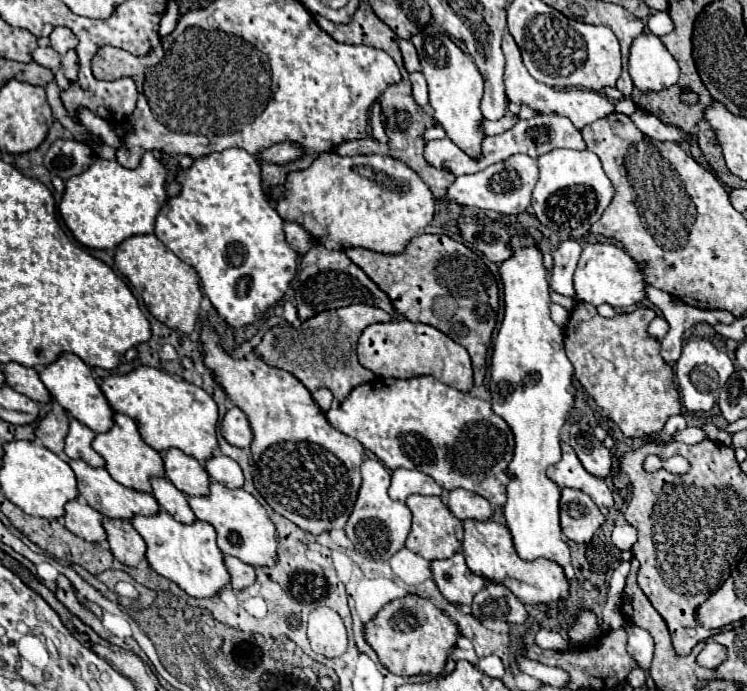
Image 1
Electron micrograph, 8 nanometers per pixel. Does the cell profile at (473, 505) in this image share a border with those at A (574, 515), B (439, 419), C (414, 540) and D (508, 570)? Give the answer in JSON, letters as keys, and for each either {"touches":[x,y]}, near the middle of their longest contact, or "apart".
{"A":"apart","B":{"touches":[476,494]},"C":{"touches":[452,513]},"D":{"touches":[477,520]}}

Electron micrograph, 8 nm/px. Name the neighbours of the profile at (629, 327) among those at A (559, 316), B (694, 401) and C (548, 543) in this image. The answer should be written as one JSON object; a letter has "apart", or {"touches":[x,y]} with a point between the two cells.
{"A":{"touches":[567,320]},"B":{"touches":[677,386]},"C":{"touches":[566,353]}}

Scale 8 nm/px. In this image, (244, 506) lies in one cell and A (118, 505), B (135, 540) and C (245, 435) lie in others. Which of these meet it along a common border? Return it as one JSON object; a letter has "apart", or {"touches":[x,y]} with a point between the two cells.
{"A":"apart","B":"apart","C":"apart"}

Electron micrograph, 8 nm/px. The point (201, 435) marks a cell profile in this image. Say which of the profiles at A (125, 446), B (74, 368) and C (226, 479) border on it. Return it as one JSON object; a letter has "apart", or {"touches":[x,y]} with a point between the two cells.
{"A":{"touches":[139,431]},"B":{"touches":[106,398]},"C":{"touches":[211,456]}}

